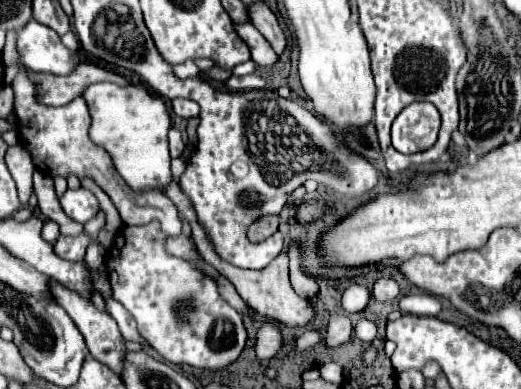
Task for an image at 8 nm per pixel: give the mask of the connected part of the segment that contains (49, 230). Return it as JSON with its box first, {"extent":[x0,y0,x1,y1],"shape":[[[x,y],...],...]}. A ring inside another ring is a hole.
{"extent":[41,220,59,244],"shape":[[[47,220],[47,222],[43,224],[41,236],[43,236],[43,240],[45,240],[45,242],[51,242],[51,244],[53,244],[53,242],[55,242],[55,240],[59,238],[59,230],[57,230],[57,224],[55,224],[55,222],[49,222],[49,220]]]}

